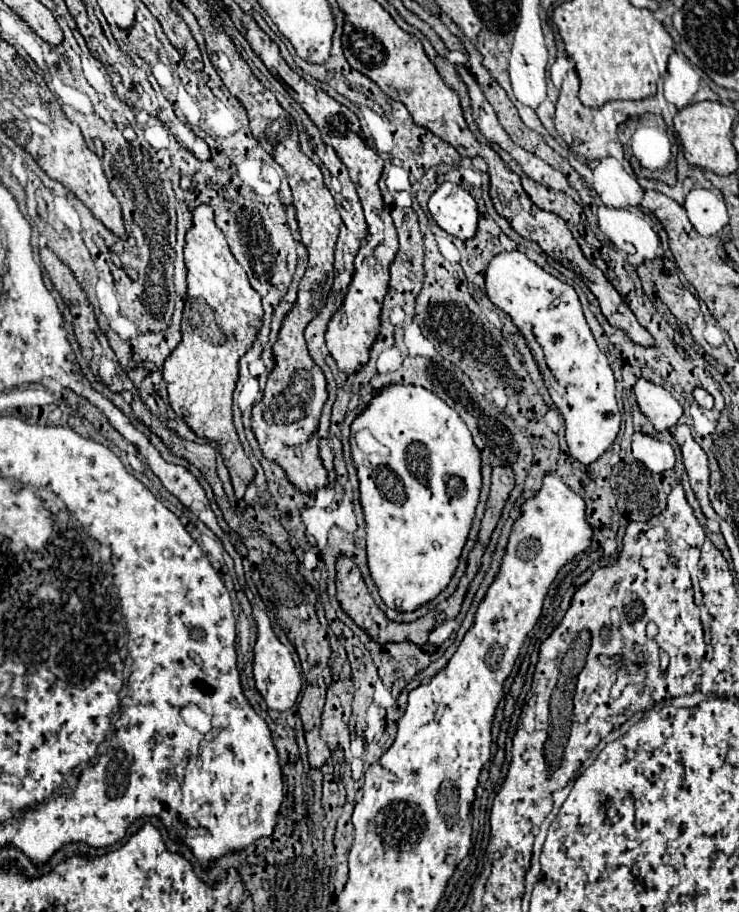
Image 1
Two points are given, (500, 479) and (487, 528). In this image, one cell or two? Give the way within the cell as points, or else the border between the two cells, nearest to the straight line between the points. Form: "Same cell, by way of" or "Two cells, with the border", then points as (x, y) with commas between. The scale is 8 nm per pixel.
Same cell, by way of (497, 503)

